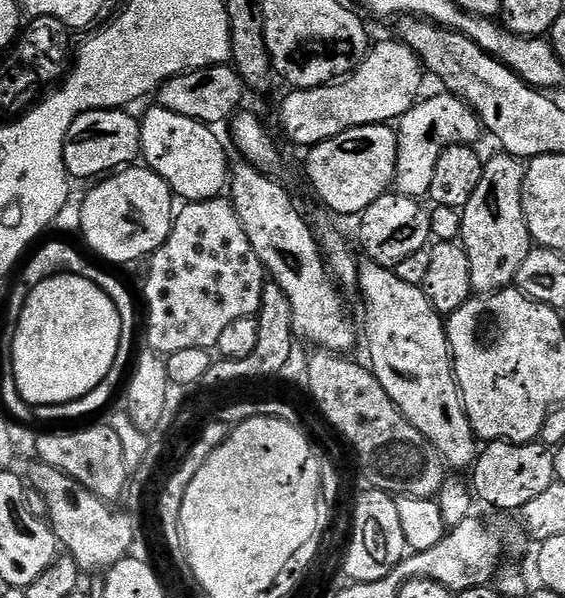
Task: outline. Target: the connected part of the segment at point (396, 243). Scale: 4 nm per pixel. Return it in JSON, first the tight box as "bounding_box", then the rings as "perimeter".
{"bounding_box":[357,193,432,269],"perimeter":[[[388,193],[373,201],[373,205],[369,205],[369,209],[365,209],[357,219],[359,243],[364,251],[362,254],[377,265],[393,269],[405,261],[409,253],[424,250],[432,238],[432,232],[431,216],[426,210],[423,212],[423,205],[420,200],[398,193]]]}

